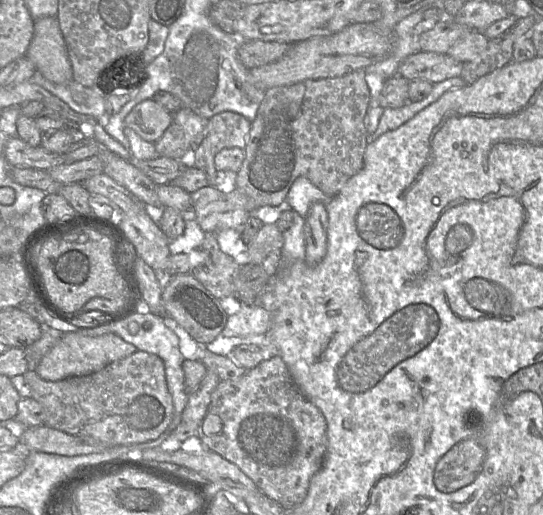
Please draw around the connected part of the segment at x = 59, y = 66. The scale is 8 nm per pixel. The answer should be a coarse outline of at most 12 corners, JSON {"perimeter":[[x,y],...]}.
{"perimeter":[[57,17],[33,23],[25,55],[47,80],[73,81]]}

